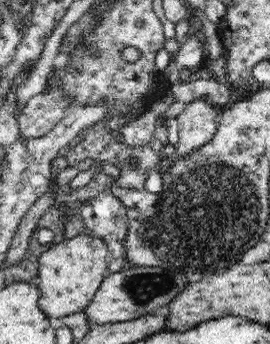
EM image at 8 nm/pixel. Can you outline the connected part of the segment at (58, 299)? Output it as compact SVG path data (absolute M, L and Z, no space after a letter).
M89 232L77 234L49 246L38 259L39 306L51 318L63 318L85 311L105 278L110 253L102 238Z

